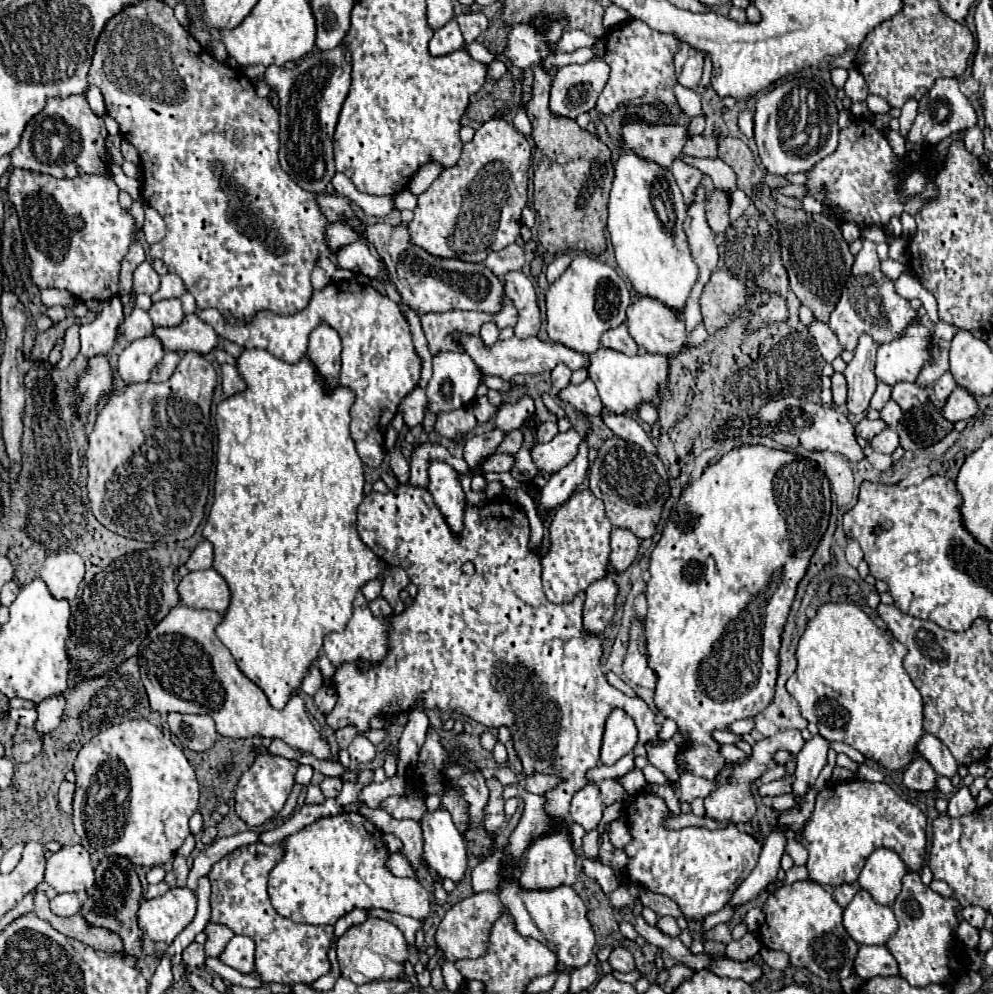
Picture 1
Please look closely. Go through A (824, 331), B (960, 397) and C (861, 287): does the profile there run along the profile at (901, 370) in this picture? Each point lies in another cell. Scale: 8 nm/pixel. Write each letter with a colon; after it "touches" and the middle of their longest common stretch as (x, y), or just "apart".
A: apart
B: apart
C: touches (900, 334)

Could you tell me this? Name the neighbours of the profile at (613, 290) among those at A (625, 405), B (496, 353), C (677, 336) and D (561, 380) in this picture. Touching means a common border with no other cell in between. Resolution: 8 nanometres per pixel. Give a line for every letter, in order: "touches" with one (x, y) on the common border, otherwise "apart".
A: touches (594, 350)
B: touches (568, 347)
C: touches (626, 311)
D: apart

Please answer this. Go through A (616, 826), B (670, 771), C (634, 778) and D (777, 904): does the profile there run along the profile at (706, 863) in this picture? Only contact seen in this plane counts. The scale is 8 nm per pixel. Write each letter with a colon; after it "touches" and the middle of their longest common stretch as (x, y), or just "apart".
A: touches (628, 833)
B: apart
C: touches (637, 792)
D: apart

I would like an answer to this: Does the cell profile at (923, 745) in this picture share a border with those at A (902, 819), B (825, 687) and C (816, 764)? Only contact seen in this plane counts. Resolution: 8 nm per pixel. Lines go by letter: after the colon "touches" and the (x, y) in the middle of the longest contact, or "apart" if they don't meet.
A: apart
B: touches (917, 742)
C: apart

